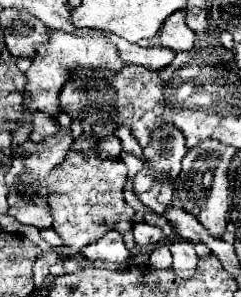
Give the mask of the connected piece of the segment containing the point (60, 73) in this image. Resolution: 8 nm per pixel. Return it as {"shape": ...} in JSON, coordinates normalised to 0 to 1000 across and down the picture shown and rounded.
{"shape":[[[216,104],[207,138],[191,152],[149,152],[149,199],[133,205],[133,226],[116,232],[108,259],[108,327],[100,354],[116,367],[183,374],[199,387],[232,387],[241,367],[241,306],[274,279],[274,266],[299,253],[307,219],[315,232],[398,232],[398,226],[448,226],[456,239],[490,239],[515,205],[490,192],[481,158],[456,152],[423,118],[390,111],[373,125],[307,125],[266,104]]]}

